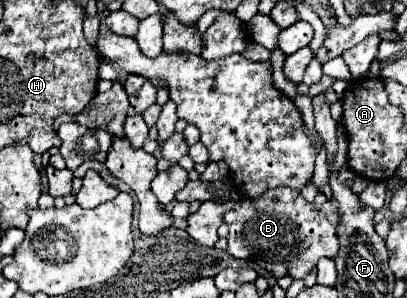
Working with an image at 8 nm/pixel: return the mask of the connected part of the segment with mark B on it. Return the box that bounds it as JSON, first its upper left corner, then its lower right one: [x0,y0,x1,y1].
[226,187,338,279]

